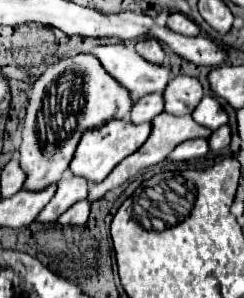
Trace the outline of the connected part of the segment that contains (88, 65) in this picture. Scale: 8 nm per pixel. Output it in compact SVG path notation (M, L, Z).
M80 52L60 58L34 82L22 118L20 166L28 174L24 188L44 190L50 182L58 182L68 168L82 134L100 128L108 120L128 118L130 110L130 92L104 70L96 56Z

